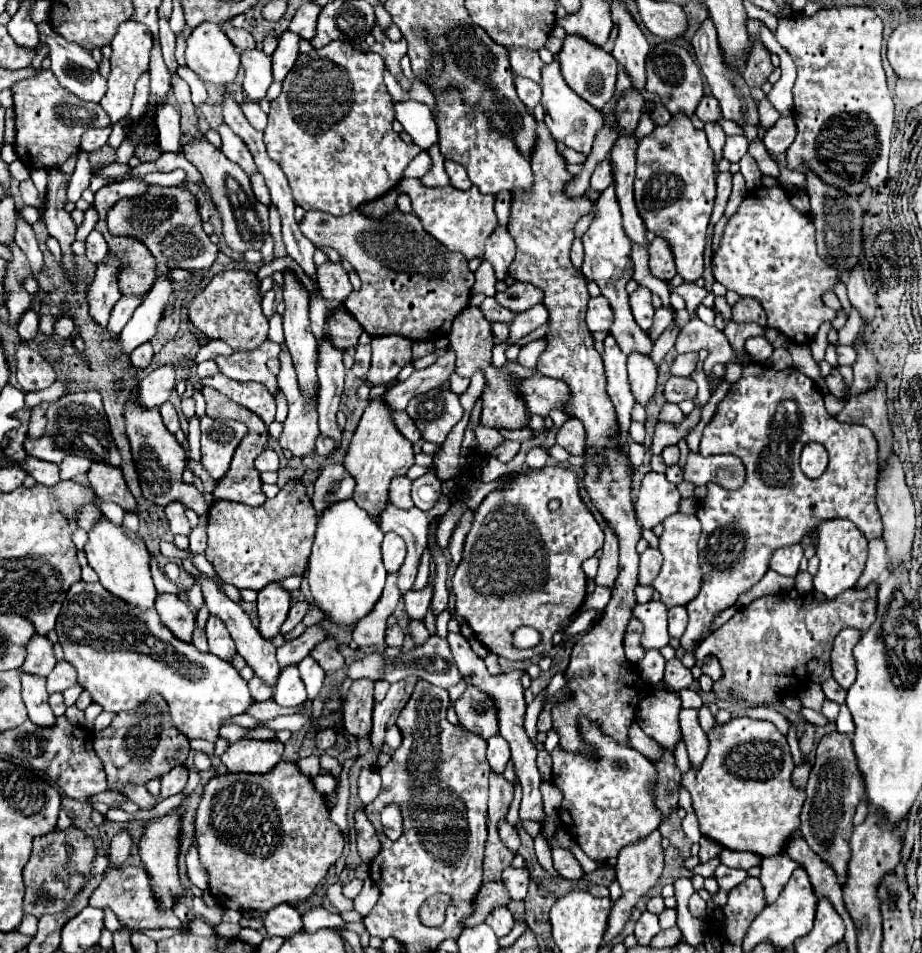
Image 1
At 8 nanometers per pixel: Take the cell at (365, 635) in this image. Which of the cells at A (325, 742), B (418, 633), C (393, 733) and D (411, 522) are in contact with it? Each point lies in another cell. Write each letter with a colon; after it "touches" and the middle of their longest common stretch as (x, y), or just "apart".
A: apart
B: apart
C: apart
D: touches (396, 584)

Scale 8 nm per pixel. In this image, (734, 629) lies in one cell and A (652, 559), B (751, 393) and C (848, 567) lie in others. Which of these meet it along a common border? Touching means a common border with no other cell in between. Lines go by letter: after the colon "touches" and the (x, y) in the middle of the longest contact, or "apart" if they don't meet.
A: apart
B: touches (696, 657)
C: touches (834, 597)

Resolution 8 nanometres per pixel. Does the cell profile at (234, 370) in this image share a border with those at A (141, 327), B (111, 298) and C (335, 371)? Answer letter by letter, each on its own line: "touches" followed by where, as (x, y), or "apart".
A: apart
B: apart
C: apart

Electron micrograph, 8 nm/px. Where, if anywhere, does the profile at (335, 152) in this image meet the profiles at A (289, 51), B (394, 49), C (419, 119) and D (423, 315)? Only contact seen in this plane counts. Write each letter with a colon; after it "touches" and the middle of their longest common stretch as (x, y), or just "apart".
A: touches (291, 68)
B: touches (380, 56)
C: touches (394, 110)
D: touches (330, 213)

